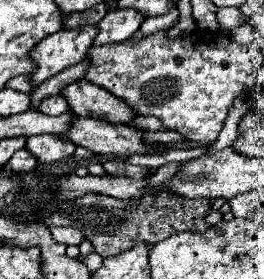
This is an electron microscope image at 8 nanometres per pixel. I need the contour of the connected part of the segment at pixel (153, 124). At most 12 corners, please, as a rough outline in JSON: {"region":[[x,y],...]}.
{"region":[[133,117],[133,127],[164,131],[166,128],[155,117]]}

